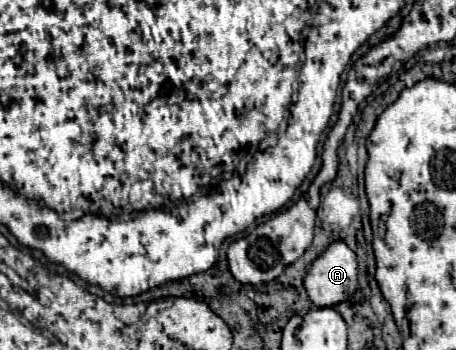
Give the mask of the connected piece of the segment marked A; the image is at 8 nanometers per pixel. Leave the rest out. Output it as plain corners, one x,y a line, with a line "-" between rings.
332,242
326,254
314,260
304,286
316,308
334,308
348,300
358,288
356,254
344,242

